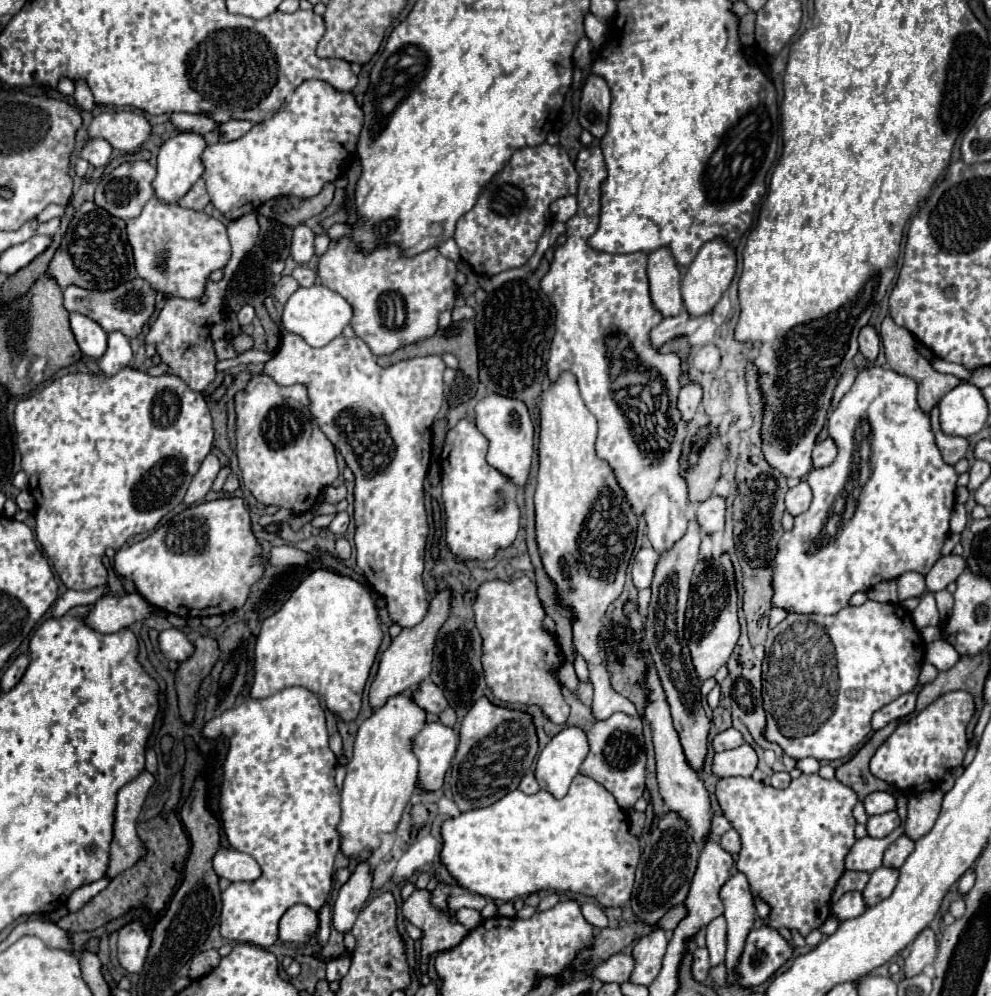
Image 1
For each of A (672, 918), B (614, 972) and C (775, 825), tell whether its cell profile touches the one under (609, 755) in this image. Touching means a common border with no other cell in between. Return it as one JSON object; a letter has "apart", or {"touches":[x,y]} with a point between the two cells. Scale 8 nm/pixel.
{"A":"apart","B":"apart","C":"apart"}

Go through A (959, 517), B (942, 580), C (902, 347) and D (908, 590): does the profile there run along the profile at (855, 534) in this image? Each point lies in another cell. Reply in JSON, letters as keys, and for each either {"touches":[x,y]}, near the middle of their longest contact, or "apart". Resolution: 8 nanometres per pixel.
{"A":{"touches":[951,517]},"B":{"touches":[932,566]},"C":{"touches":[916,386]},"D":{"touches":[910,571]}}

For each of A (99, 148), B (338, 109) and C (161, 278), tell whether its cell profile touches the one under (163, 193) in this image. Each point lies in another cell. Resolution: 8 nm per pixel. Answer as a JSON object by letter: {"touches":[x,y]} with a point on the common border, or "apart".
{"A":"apart","B":{"touches":[202,162]},"C":{"touches":[165,200]}}

